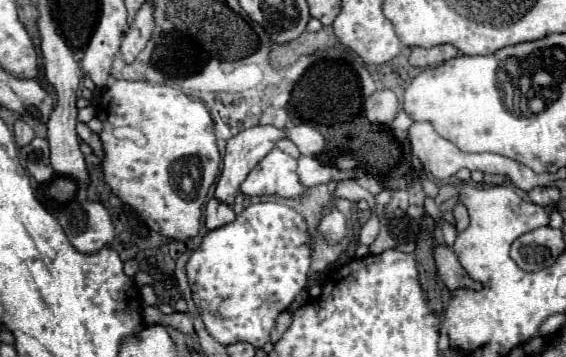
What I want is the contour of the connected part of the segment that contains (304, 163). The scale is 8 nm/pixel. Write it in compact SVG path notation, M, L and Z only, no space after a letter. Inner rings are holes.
M300 157L298 159L298 175L300 175L300 181L308 187L332 181L330 169L324 167L318 159L312 159L312 157Z

